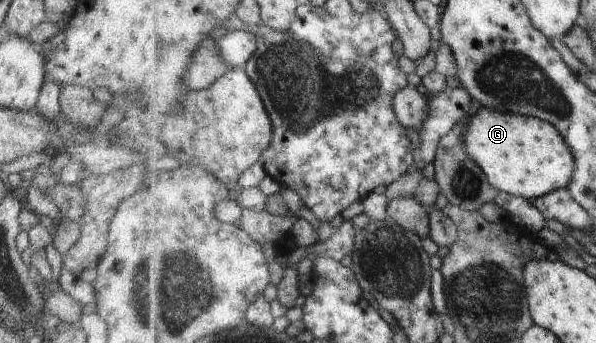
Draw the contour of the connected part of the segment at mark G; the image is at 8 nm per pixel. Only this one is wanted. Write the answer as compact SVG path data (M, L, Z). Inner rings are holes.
M481 106L469 121L465 145L497 189L528 200L568 188L577 171L574 151L562 131L541 118Z

